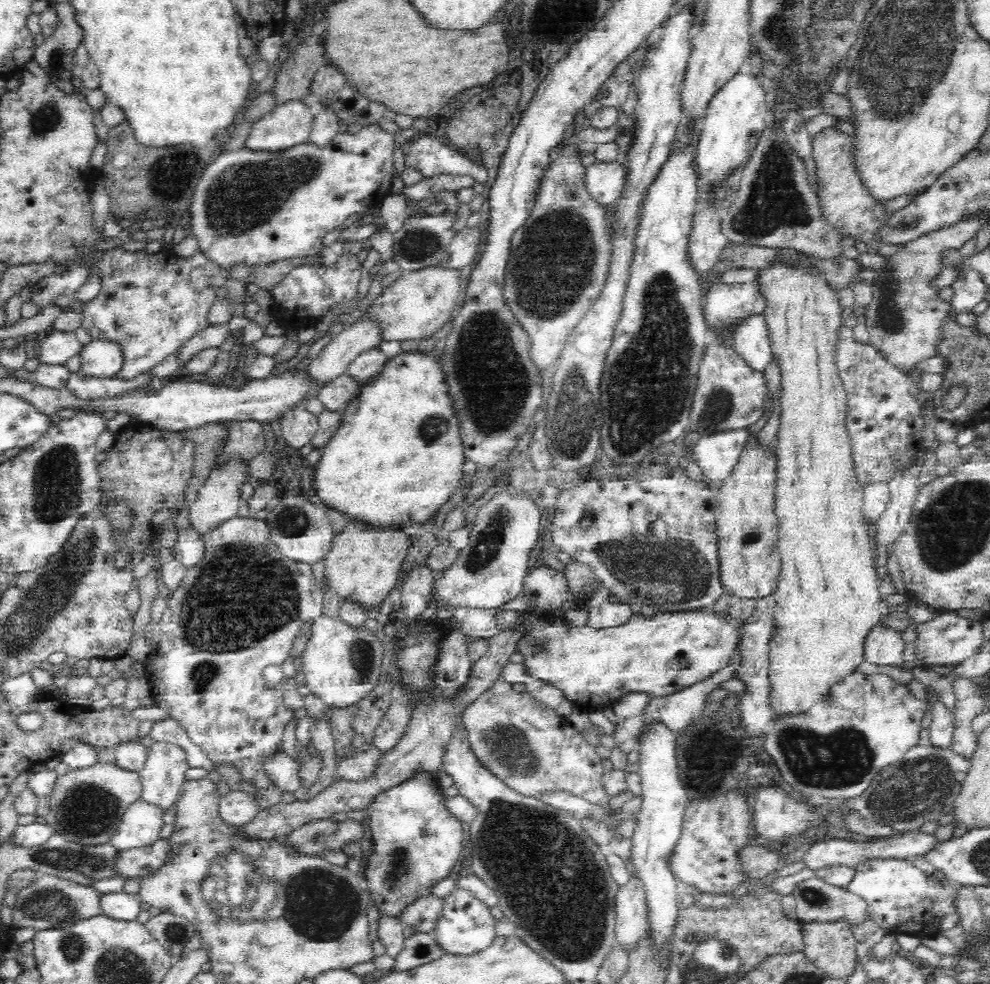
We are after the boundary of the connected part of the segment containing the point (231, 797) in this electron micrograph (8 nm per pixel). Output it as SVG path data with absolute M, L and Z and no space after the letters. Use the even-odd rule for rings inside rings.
M232 790L220 797L218 814L222 822L239 827L258 814L259 808L247 792Z

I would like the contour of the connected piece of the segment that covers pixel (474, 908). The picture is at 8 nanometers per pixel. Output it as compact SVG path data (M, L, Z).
M458 885L450 894L446 894L441 900L442 908L438 912L438 918L434 924L432 934L437 947L443 954L465 957L476 954L490 948L490 944L497 937L497 920L490 914L490 908L481 899L475 898L470 890L465 890Z

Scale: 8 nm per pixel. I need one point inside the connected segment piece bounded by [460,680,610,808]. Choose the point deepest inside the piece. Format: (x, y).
(530, 747)

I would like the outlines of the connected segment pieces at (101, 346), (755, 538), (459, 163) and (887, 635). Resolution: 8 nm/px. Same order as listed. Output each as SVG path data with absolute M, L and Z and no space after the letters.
M92 339L80 351L82 374L95 378L116 377L123 368L124 353L115 342Z
M759 433L746 438L731 475L719 483L717 511L719 569L722 586L728 595L764 598L778 584L781 556L777 549L778 522L775 514L777 444L762 444Z
M427 134L416 141L400 143L406 168L412 167L423 174L424 179L434 175L467 175L480 184L488 180L488 172L466 155L450 149L434 135Z
M879 623L866 636L865 661L880 666L900 666L904 662L904 648L901 632Z

